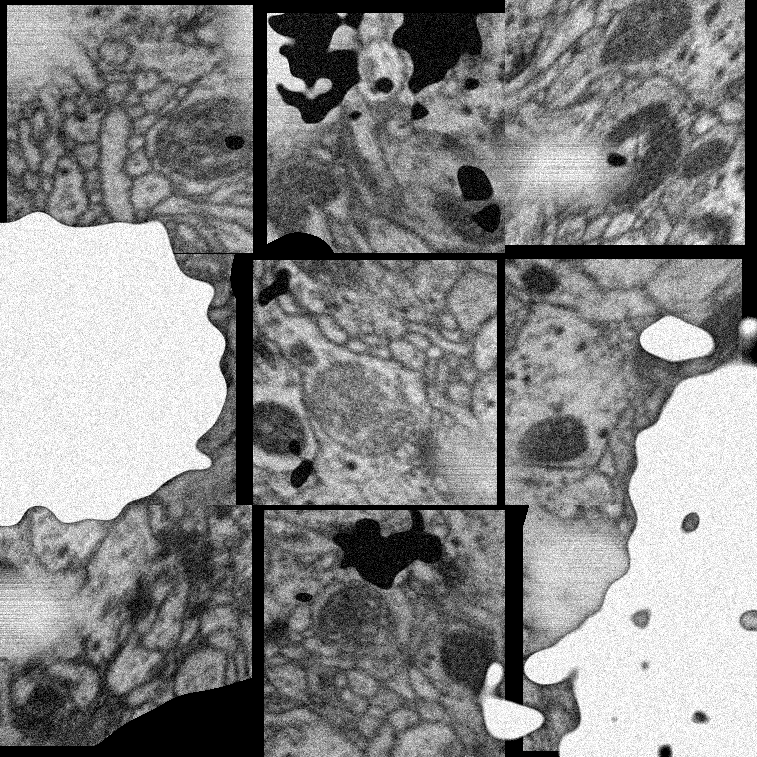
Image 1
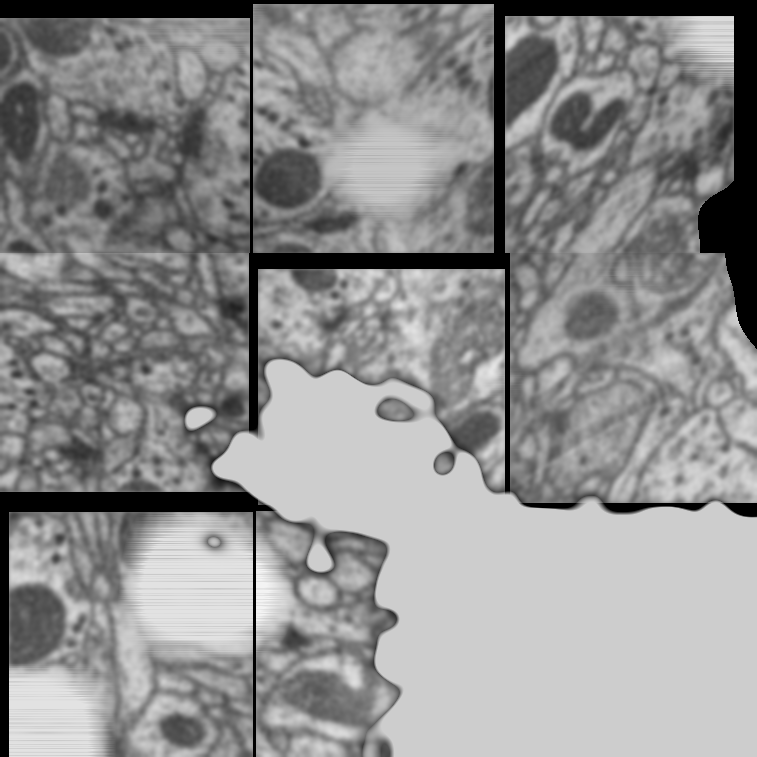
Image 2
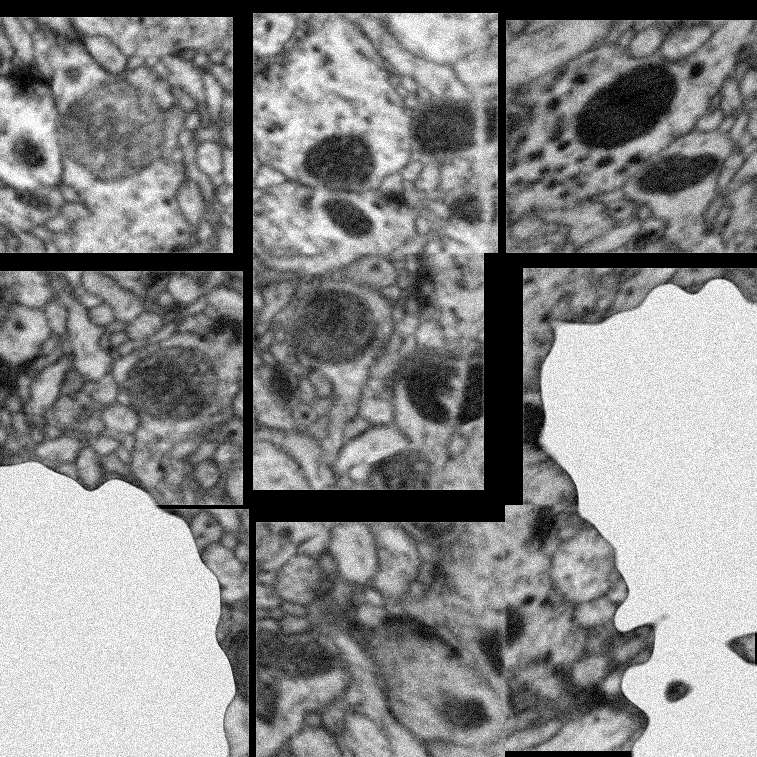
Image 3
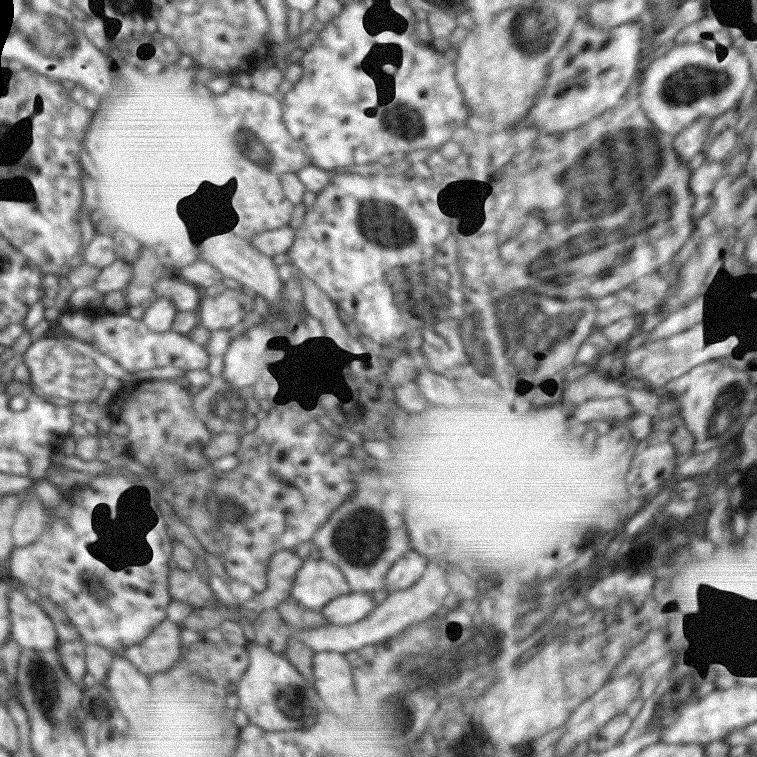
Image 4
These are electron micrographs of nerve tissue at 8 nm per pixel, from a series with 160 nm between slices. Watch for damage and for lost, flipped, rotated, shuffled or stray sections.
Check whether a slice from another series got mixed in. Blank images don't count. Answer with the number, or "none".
none

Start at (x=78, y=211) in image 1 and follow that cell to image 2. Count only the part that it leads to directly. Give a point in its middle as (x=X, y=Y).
(x=49, y=367)

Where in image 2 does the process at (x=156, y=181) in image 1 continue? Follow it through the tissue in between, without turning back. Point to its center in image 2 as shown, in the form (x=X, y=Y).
(x=127, y=415)

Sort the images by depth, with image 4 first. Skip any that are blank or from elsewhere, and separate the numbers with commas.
4, 2, 3, 1

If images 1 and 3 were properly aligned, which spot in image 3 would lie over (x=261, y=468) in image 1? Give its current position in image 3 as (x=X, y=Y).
(x=3, y=193)

